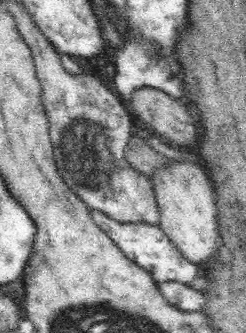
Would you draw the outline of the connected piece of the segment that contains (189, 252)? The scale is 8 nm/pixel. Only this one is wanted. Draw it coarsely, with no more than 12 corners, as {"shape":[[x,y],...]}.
{"shape":[[168,159],[152,189],[159,227],[203,266],[218,244],[211,179]]}

